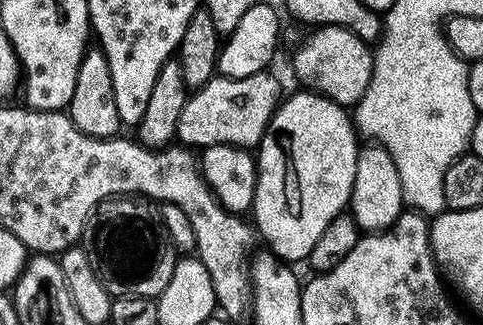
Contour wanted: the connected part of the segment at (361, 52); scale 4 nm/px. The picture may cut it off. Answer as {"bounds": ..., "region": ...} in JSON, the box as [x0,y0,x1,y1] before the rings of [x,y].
{"bounds":[293,27,374,108],"region":[[[322,27],[312,33],[293,59],[298,77],[309,86],[306,88],[310,92],[323,95],[343,108],[356,108],[373,80],[374,52],[370,44],[342,27]]]}

